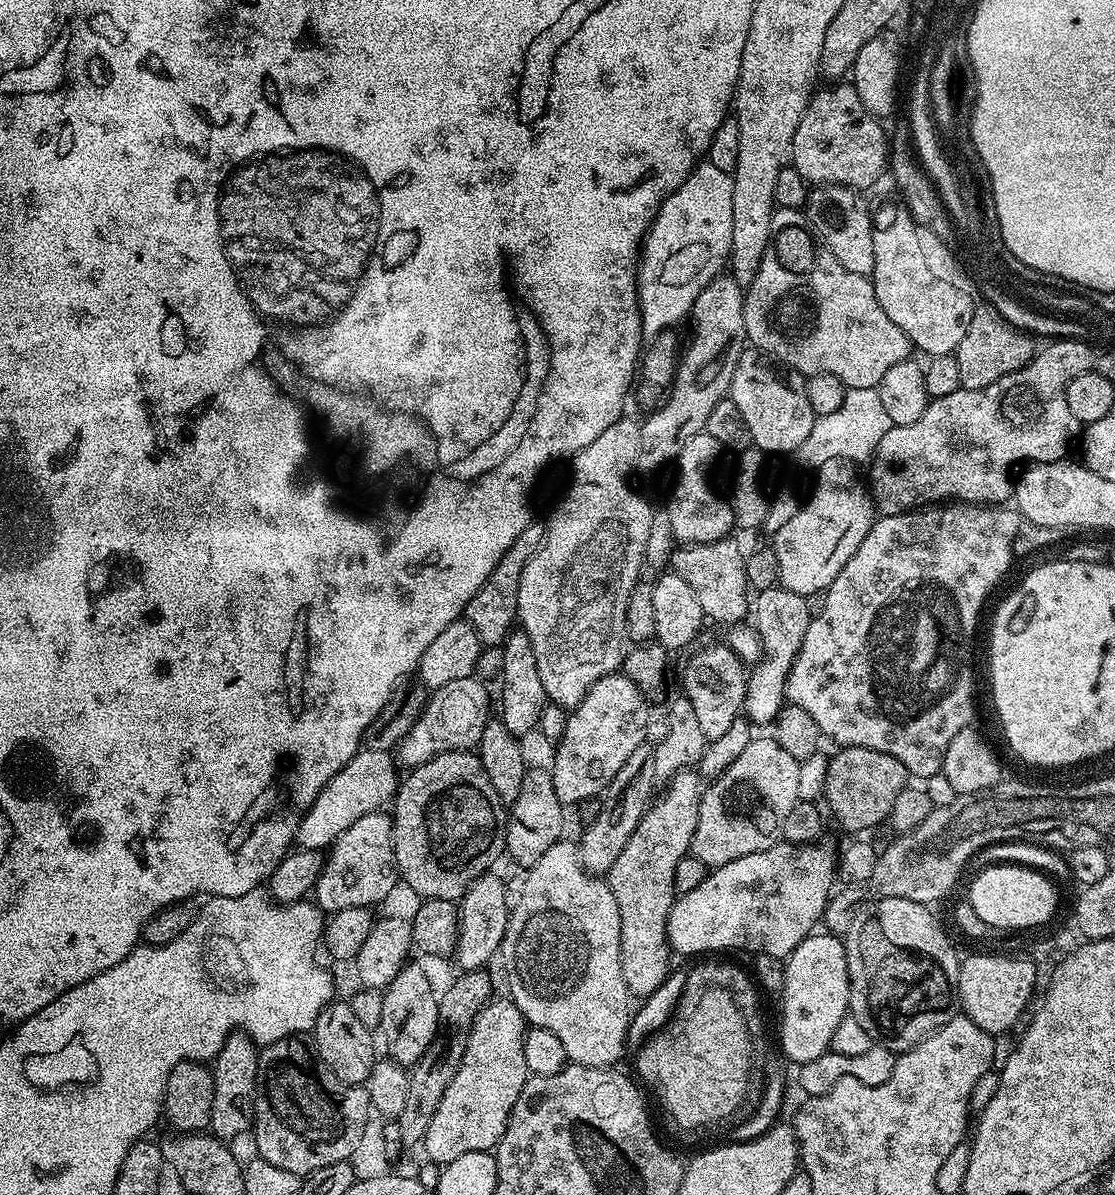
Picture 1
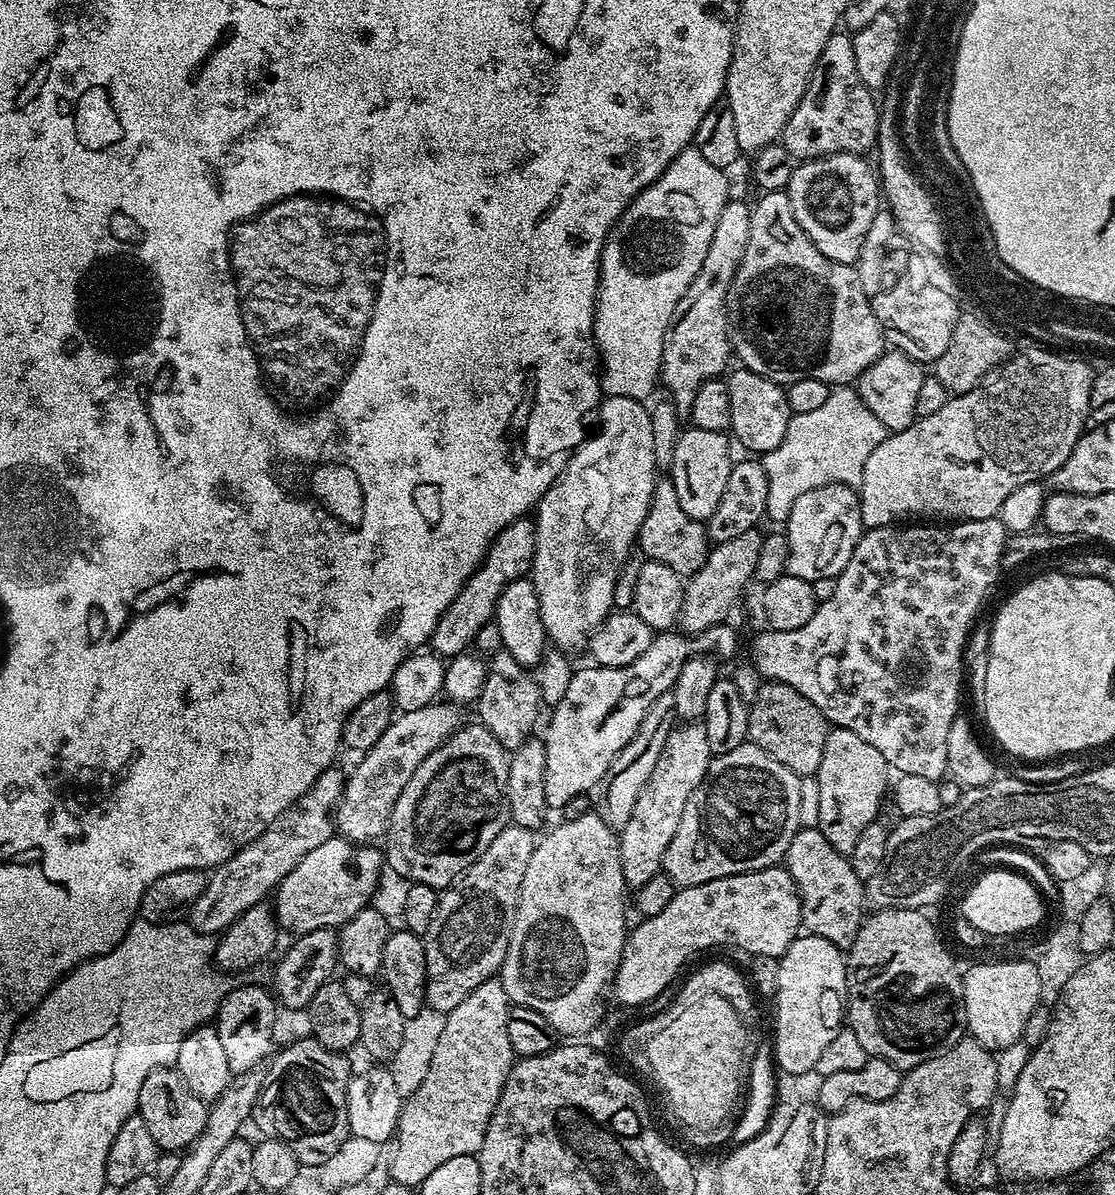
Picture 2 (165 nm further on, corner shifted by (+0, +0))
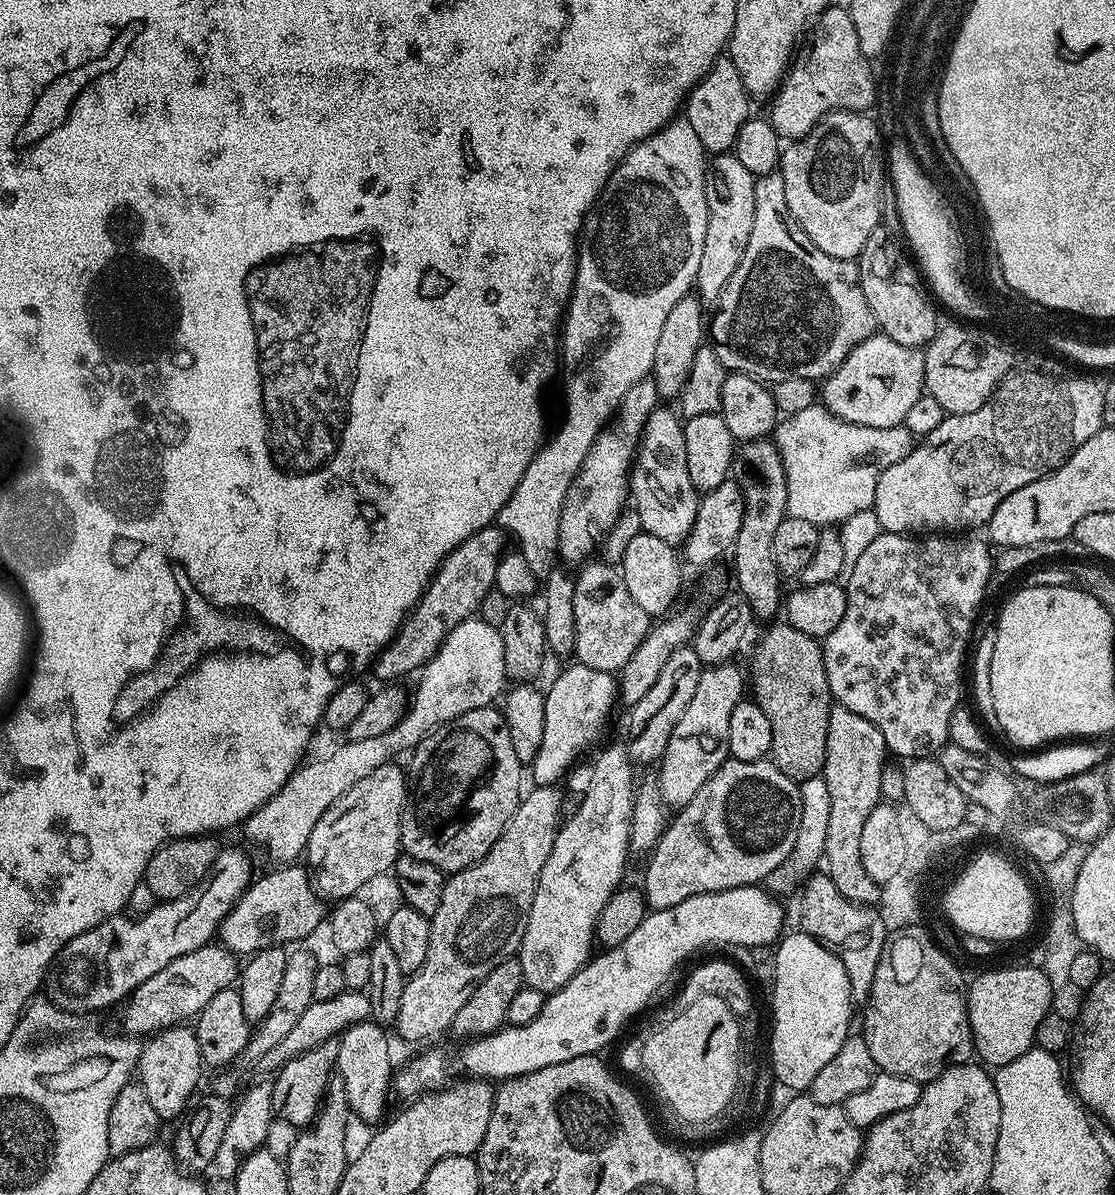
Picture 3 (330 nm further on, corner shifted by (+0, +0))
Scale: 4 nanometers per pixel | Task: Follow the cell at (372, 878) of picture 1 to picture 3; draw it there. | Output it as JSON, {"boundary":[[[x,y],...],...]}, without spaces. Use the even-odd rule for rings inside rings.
{"boundary":[[[276,866],[265,876],[257,875],[240,895],[240,901],[220,923],[219,943],[237,957],[247,958],[263,948],[292,946],[295,940],[304,940],[320,923],[325,923],[325,901],[318,895],[309,873],[303,867]]]}

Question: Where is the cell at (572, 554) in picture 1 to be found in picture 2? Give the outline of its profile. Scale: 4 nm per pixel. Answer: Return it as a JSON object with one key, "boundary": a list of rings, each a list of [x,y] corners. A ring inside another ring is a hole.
{"boundary":[[[604,396],[598,409],[600,429],[572,449],[568,465],[557,475],[534,509],[536,553],[530,579],[538,590],[542,626],[559,651],[575,654],[592,639],[592,633],[614,608],[614,586],[620,568],[633,555],[640,527],[650,510],[658,483],[650,408],[634,398]]]}

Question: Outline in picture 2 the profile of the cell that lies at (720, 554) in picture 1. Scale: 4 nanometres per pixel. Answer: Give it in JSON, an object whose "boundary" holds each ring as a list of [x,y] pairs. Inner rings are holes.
{"boundary":[[[661,479],[656,485],[650,510],[640,527],[638,548],[647,559],[670,566],[670,570],[674,570],[681,578],[693,576],[706,562],[710,551],[707,527],[682,510],[682,502],[678,502],[678,494],[671,479]]]}

